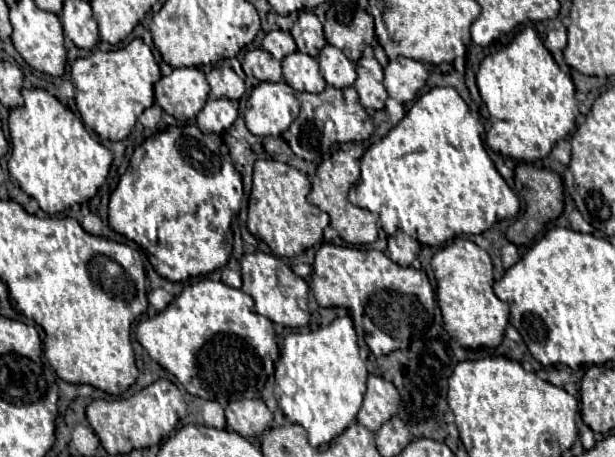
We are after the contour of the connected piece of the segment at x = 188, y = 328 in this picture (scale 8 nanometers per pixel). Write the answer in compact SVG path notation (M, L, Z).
M202 278L186 286L164 312L140 322L136 328L136 338L154 362L178 378L188 394L216 400L222 406L242 398L260 398L272 410L274 424L284 424L284 414L274 400L274 360L278 360L274 326L268 318L254 312L254 300L246 292L210 278Z

